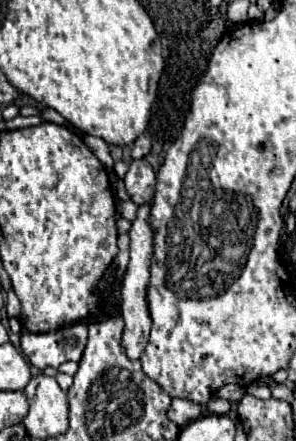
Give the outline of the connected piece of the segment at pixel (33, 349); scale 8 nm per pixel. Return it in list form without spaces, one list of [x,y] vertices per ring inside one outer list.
[[[73,323],[51,333],[23,333],[21,351],[27,355],[31,365],[37,369],[59,367],[61,363],[75,361],[83,357],[87,345],[87,323]]]

